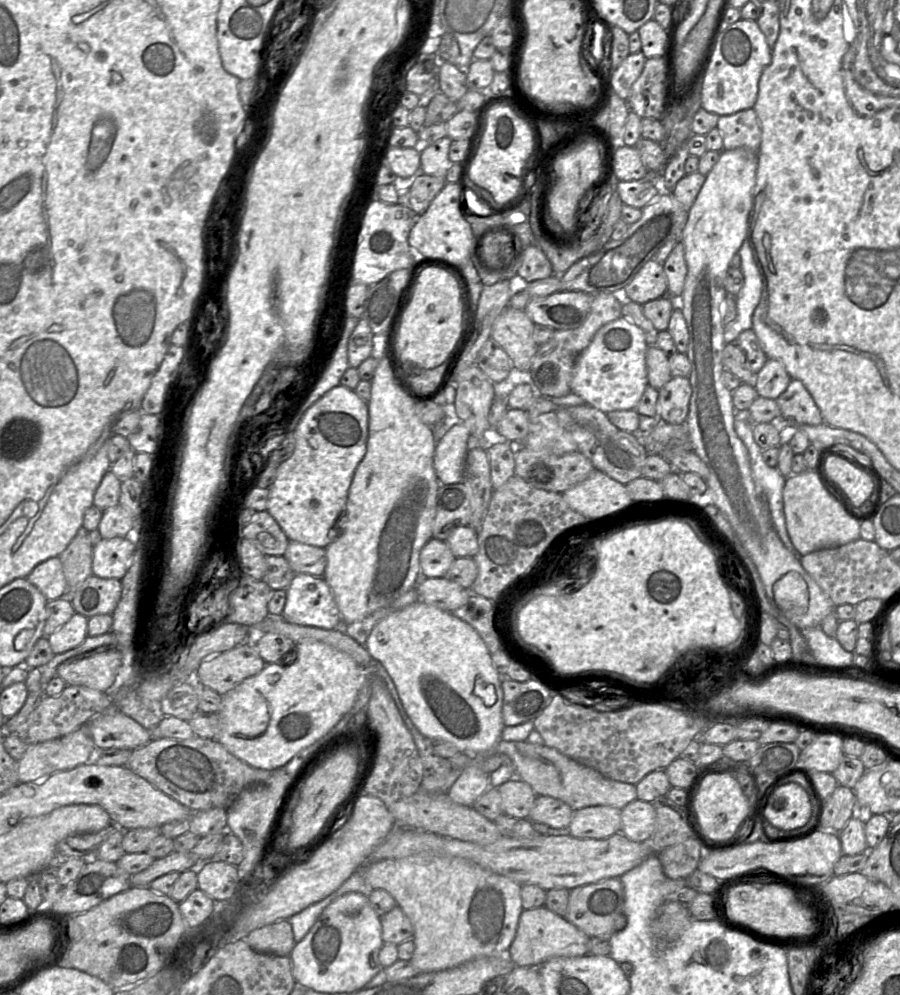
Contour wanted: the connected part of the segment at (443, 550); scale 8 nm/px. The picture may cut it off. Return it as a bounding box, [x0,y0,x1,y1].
[420,538,455,578]

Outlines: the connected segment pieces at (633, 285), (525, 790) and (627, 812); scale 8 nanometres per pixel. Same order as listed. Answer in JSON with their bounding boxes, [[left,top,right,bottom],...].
[[621,260,667,305],[497,776,537,818],[621,799,656,842]]

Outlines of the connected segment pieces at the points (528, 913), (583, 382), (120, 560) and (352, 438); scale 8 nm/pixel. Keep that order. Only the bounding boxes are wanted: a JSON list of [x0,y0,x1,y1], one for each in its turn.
[[509,906,590,967],[570,316,648,414],[93,536,134,580],[267,386,368,548]]

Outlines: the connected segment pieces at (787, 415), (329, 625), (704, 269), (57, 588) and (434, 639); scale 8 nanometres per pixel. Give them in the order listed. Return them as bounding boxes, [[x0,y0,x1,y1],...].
[[775,379,824,426],[282,574,342,630],[679,148,835,629],[26,556,68,601],[364,601,505,754]]

